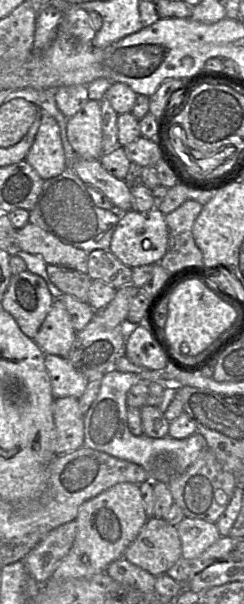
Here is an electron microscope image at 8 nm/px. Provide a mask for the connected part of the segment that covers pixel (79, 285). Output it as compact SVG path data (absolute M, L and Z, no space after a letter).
M47 265L47 275L51 282L64 294L81 302L88 302L88 290L92 279L81 273L58 265Z

